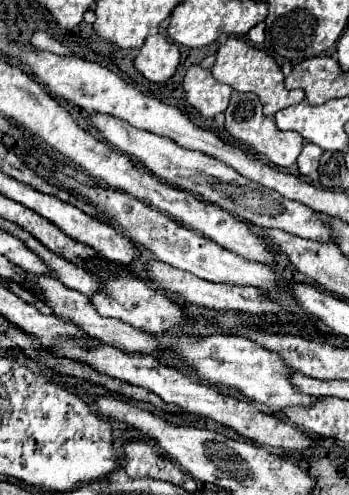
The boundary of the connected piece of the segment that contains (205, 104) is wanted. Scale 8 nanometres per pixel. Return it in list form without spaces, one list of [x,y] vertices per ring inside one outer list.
[[[190,66],[182,86],[188,104],[194,106],[204,118],[214,118],[216,114],[228,108],[232,88],[218,82],[210,70],[204,70],[200,66]]]

